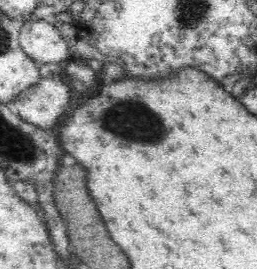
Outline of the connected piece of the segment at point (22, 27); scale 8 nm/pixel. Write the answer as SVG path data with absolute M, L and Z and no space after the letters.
M45 20L19 24L19 44L35 64L63 64L73 59L60 31Z

